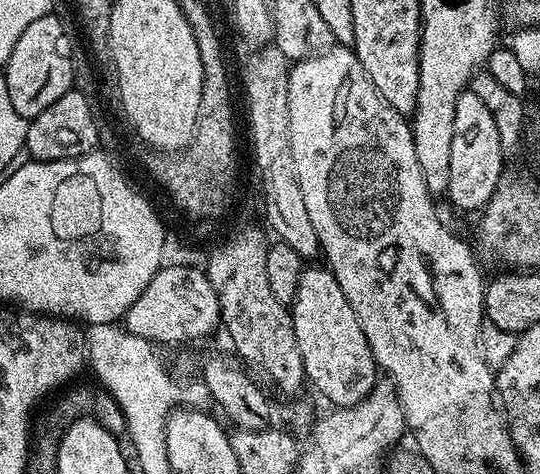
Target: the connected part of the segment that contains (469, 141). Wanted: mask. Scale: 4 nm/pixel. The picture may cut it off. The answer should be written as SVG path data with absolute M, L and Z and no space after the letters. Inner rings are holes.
M464 90L458 97L454 111L454 136L451 137L450 180L447 183L447 198L461 211L480 212L491 201L506 170L507 156L501 148L499 129L491 109L475 97L471 90Z

